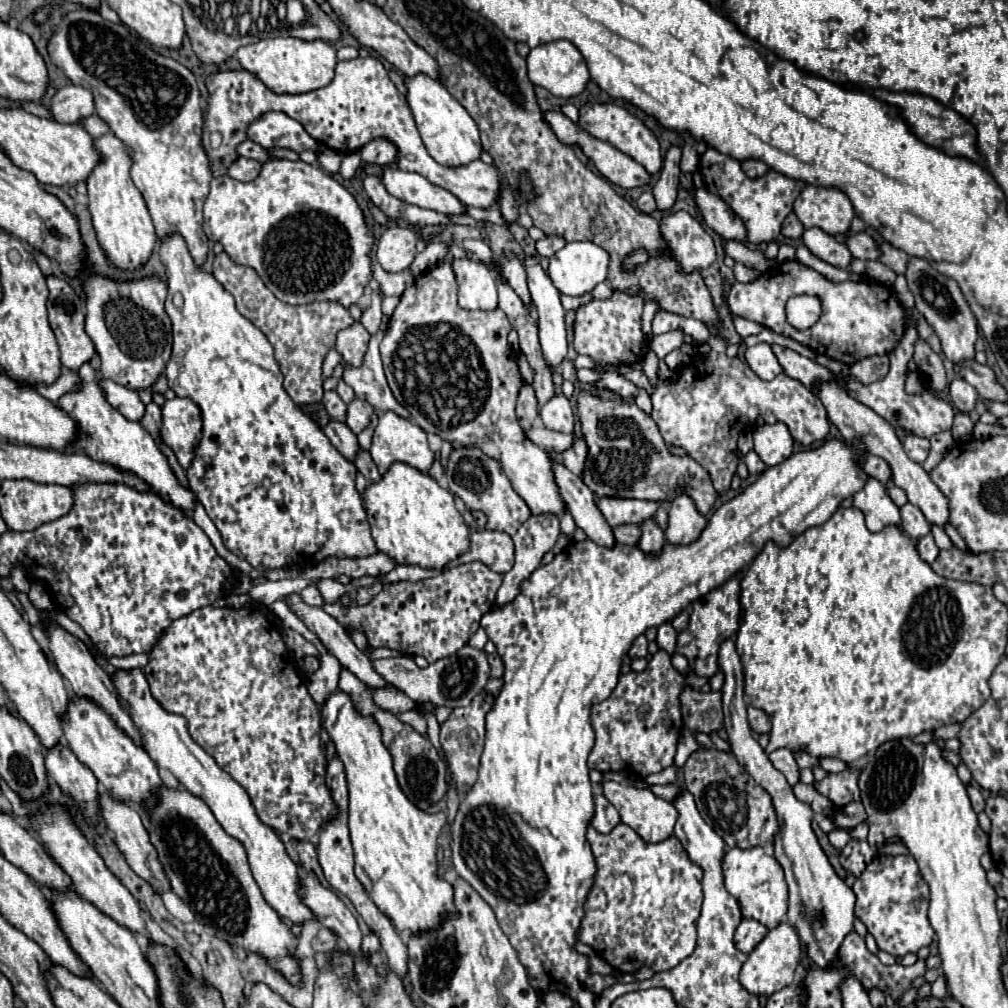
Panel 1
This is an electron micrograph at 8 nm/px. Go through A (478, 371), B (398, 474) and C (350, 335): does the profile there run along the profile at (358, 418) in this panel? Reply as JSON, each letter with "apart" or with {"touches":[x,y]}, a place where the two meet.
{"A":"apart","B":"apart","C":"apart"}

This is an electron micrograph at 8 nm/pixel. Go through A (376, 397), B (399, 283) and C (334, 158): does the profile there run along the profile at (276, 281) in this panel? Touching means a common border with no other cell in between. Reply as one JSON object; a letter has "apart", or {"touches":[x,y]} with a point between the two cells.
{"A":"apart","B":{"touches":[370,269]},"C":{"touches":[322,167]}}

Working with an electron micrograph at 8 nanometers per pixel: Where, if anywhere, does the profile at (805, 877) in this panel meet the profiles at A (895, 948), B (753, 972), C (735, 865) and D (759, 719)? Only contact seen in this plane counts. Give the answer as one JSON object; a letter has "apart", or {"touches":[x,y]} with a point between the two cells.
{"A":{"touches":[855,901]},"B":{"touches":[795,930]},"C":{"touches":[785,884]},"D":{"touches":[748,721]}}

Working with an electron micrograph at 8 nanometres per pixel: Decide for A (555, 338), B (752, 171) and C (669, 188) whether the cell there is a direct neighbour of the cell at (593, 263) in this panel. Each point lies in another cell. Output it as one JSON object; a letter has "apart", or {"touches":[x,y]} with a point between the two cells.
{"A":{"touches":[553,283]},"B":"apart","C":"apart"}

